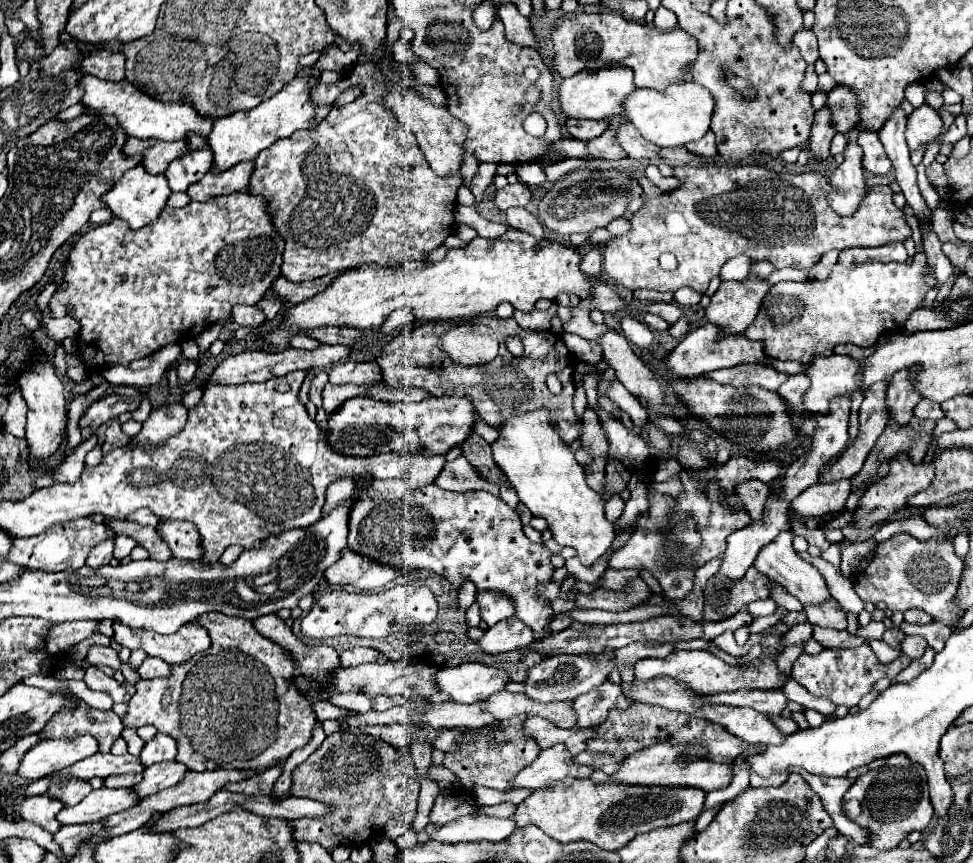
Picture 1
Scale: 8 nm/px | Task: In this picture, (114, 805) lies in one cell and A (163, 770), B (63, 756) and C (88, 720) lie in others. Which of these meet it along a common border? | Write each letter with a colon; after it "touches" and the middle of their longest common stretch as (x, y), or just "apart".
A: touches (134, 793)
B: apart
C: apart

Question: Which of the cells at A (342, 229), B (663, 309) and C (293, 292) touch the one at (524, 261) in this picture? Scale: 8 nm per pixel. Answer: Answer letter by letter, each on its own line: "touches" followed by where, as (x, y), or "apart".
A: touches (370, 261)
B: apart
C: touches (316, 293)

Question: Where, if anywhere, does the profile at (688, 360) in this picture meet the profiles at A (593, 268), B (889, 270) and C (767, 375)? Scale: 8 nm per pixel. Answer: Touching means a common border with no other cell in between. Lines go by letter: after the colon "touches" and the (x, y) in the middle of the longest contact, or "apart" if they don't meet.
A: apart
B: touches (758, 341)
C: touches (730, 367)

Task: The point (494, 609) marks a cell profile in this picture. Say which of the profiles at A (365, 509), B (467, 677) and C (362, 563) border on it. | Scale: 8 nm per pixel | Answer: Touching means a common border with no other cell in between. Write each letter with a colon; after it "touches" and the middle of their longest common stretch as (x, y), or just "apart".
A: touches (504, 595)
B: apart
C: apart

